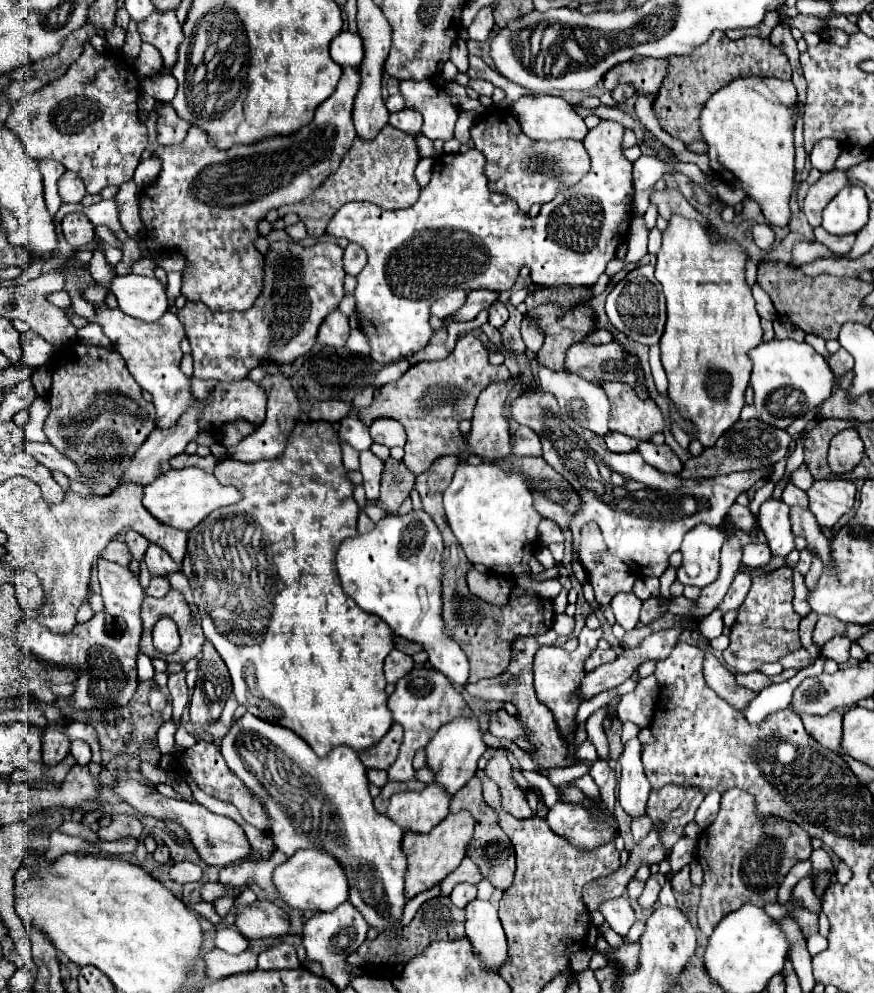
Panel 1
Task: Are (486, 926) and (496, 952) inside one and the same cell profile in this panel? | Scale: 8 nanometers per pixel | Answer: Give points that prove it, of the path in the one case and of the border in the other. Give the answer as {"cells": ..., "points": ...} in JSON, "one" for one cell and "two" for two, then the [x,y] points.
{"cells":"one","points":[[488,939]]}

